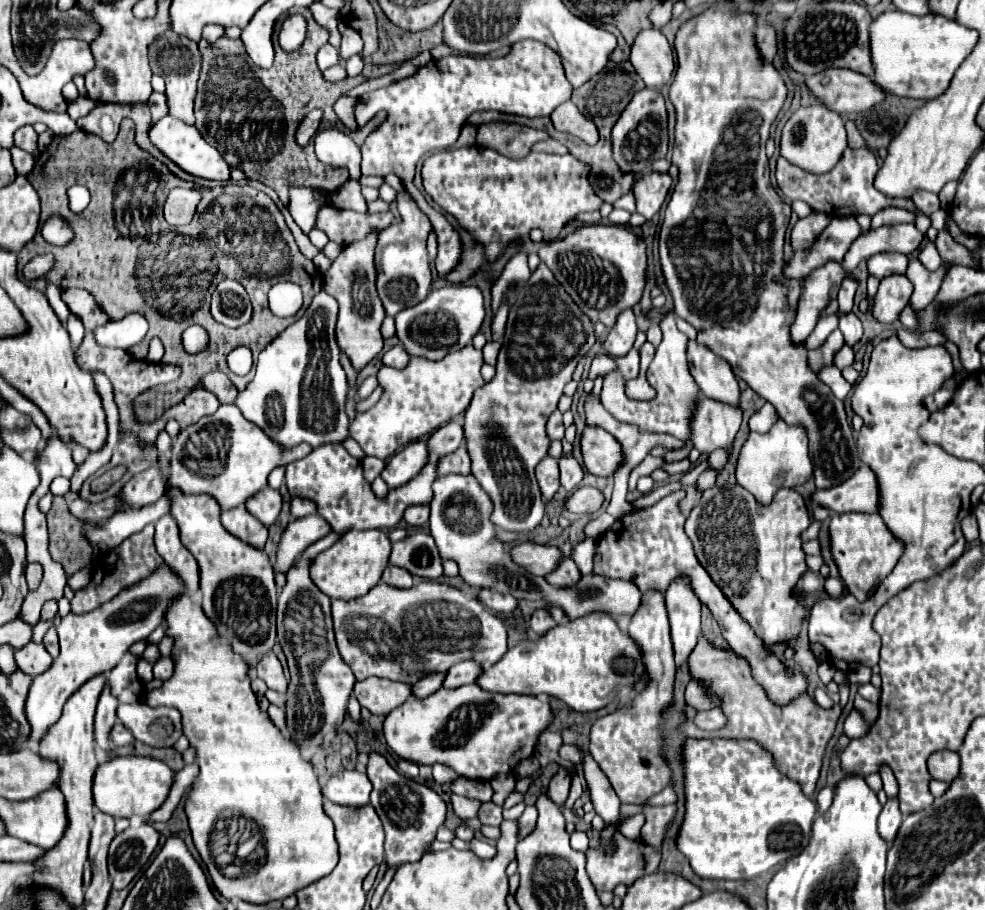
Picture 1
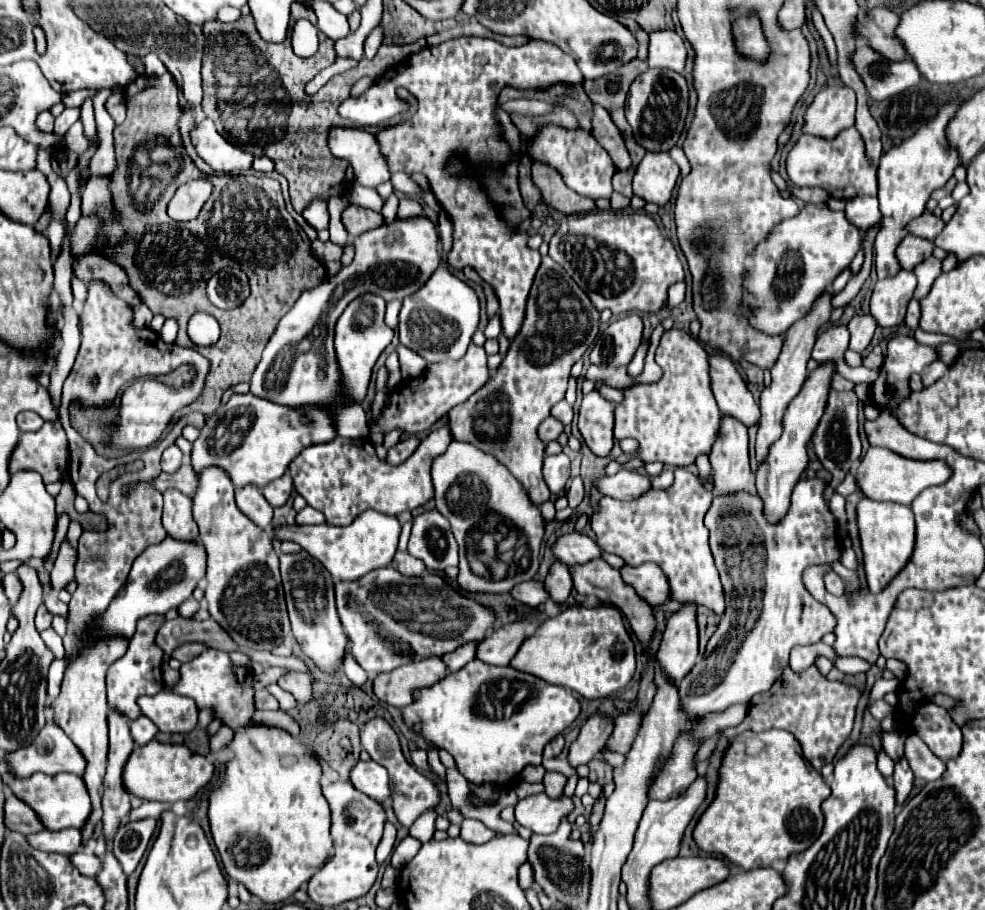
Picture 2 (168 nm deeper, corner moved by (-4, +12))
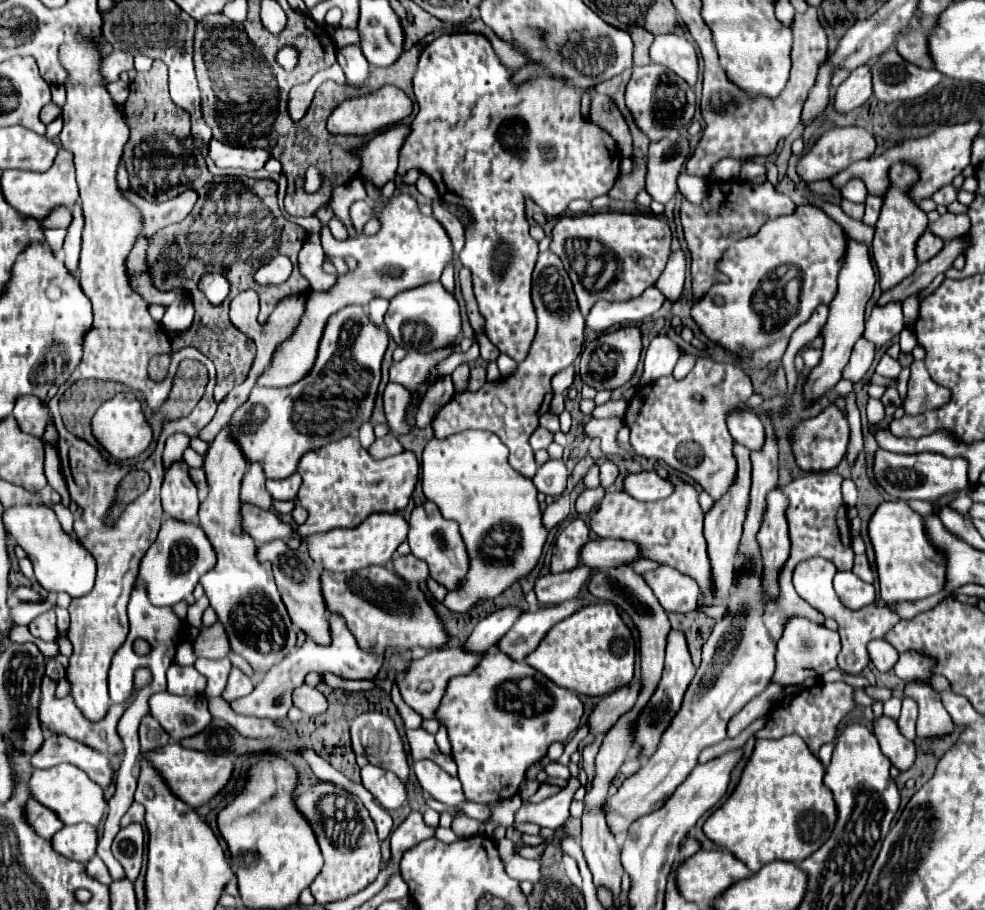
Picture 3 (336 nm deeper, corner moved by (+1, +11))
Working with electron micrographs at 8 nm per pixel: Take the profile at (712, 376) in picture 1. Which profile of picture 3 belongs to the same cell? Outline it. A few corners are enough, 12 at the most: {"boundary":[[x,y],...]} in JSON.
{"boundary":[[737,409],[727,421],[735,441],[751,451],[765,445],[761,419]]}

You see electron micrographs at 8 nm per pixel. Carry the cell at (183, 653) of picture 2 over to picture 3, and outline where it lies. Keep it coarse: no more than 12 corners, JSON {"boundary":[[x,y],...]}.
{"boundary":[[217,621],[199,631],[195,655],[223,659],[229,653],[225,627]]}

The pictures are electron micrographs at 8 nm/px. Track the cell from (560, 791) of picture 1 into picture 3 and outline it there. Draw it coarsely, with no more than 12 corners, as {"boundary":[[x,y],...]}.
{"boundary":[[641,683],[603,697],[589,715],[591,733],[609,731],[633,709]]}

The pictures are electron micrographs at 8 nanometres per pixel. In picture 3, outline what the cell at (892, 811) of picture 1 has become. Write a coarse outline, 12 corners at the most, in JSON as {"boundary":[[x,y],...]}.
{"boundary":[[881,715],[873,733],[891,763],[907,771],[915,743],[905,739],[895,719]]}

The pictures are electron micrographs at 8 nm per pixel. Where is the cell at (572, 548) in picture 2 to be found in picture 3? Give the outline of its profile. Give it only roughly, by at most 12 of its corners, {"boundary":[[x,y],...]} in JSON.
{"boundary":[[595,539],[581,563],[591,569],[631,565],[641,557],[633,541]]}

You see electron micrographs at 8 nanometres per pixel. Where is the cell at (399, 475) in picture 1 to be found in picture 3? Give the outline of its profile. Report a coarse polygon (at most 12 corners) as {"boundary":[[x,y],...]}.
{"boundary":[[395,435],[375,439],[369,447],[373,459],[393,457],[403,451]]}

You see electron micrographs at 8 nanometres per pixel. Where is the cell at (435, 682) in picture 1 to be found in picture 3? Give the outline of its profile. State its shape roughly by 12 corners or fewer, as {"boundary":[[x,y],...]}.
{"boundary":[[519,607],[493,611],[467,639],[471,649],[489,649],[513,627]]}

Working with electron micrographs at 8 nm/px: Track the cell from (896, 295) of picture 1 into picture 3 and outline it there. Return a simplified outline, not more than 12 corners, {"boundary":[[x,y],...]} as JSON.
{"boundary":[[901,305],[873,309],[865,339],[881,349],[903,329]]}

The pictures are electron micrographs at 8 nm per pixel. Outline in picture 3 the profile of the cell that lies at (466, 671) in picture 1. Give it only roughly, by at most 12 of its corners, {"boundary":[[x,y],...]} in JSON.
{"boundary":[[581,599],[527,611],[497,645],[523,661]]}

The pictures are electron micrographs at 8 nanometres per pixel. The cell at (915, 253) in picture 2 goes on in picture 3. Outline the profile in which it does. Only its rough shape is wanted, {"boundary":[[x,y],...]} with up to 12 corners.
{"boundary":[[925,231],[917,243],[919,261],[933,259],[945,241]]}

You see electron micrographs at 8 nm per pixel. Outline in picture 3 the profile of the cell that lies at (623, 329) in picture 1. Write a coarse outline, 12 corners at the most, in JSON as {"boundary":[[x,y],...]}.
{"boundary":[[625,325],[589,341],[581,379],[625,385],[641,359],[641,331]]}

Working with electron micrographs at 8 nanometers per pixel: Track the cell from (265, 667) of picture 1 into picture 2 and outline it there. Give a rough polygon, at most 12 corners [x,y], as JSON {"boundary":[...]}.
{"boundary":[[286,672],[278,686],[298,702],[310,702],[312,682],[306,672]]}

